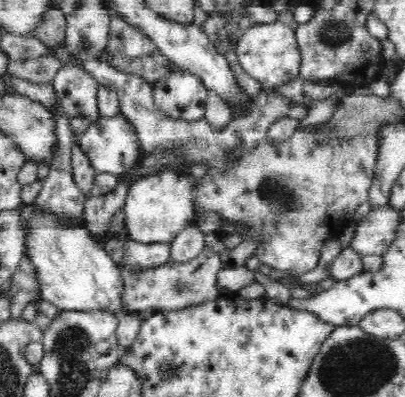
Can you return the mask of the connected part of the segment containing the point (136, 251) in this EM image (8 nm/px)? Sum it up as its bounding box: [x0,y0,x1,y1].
[124,240,171,271]

